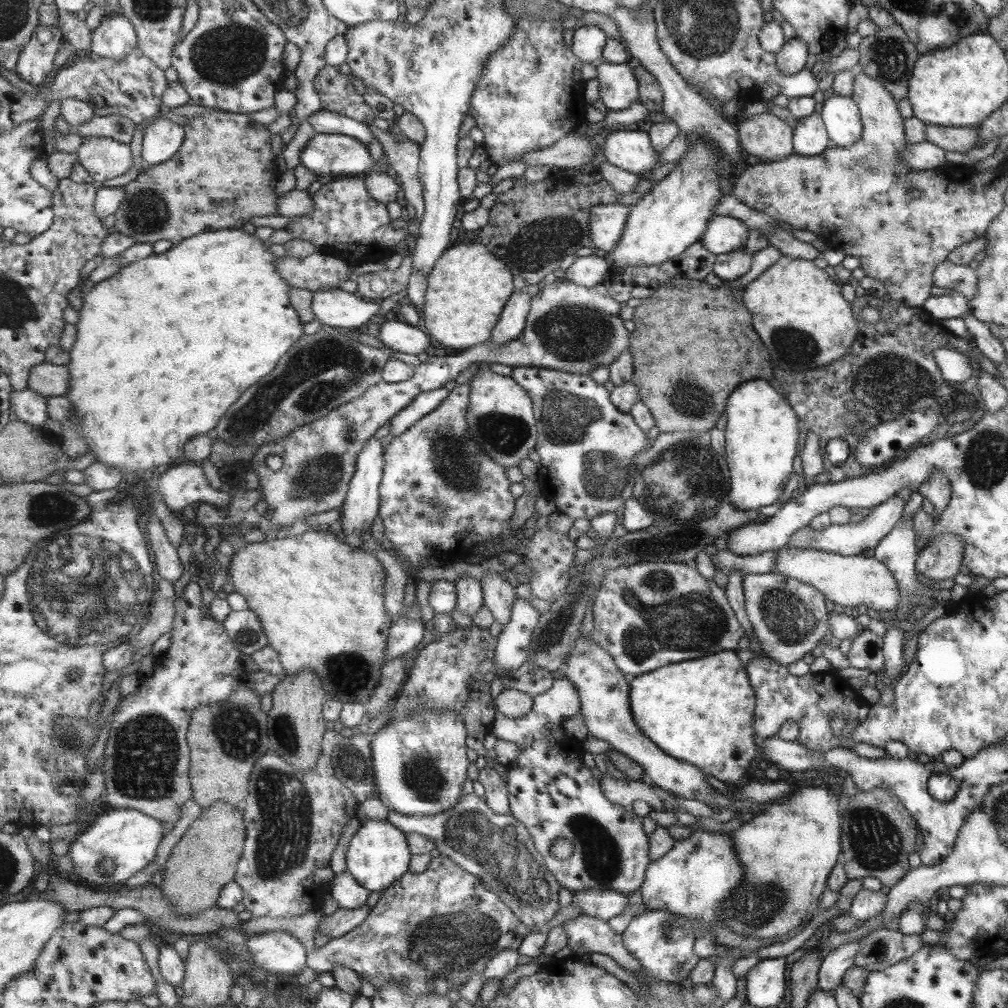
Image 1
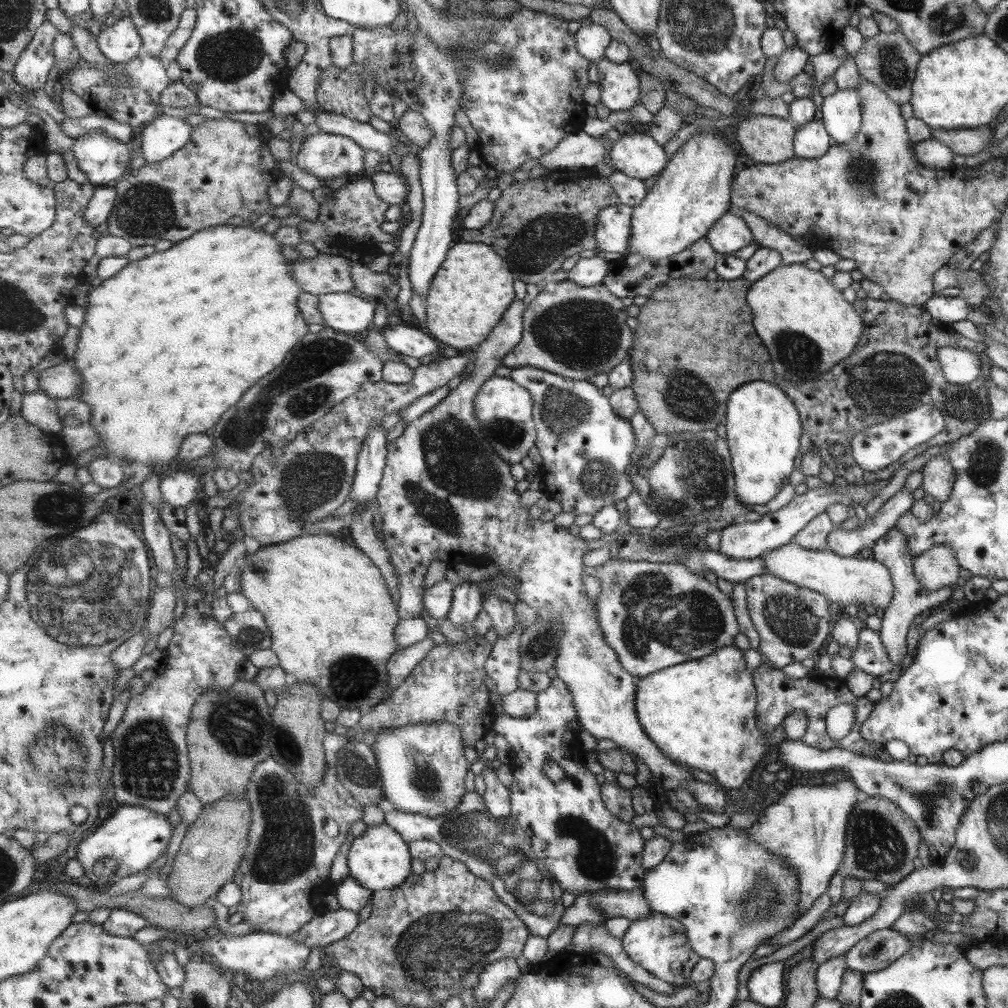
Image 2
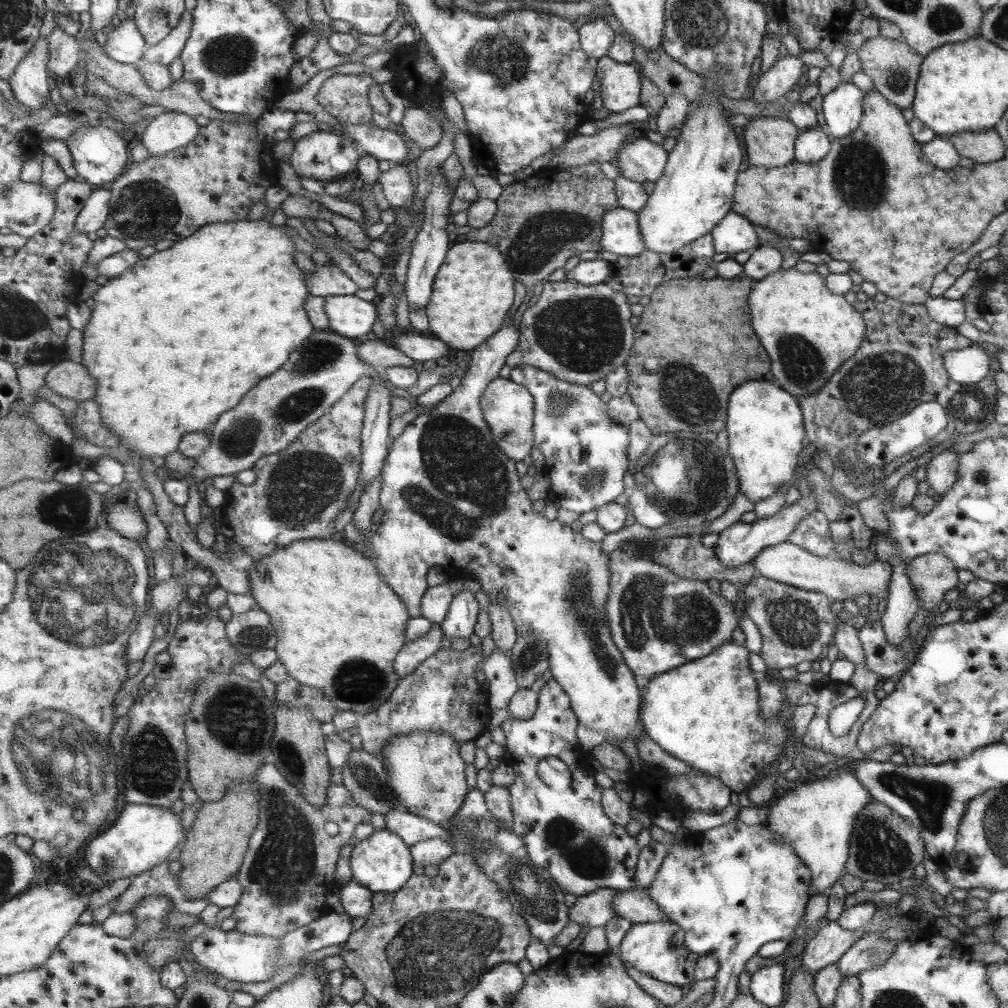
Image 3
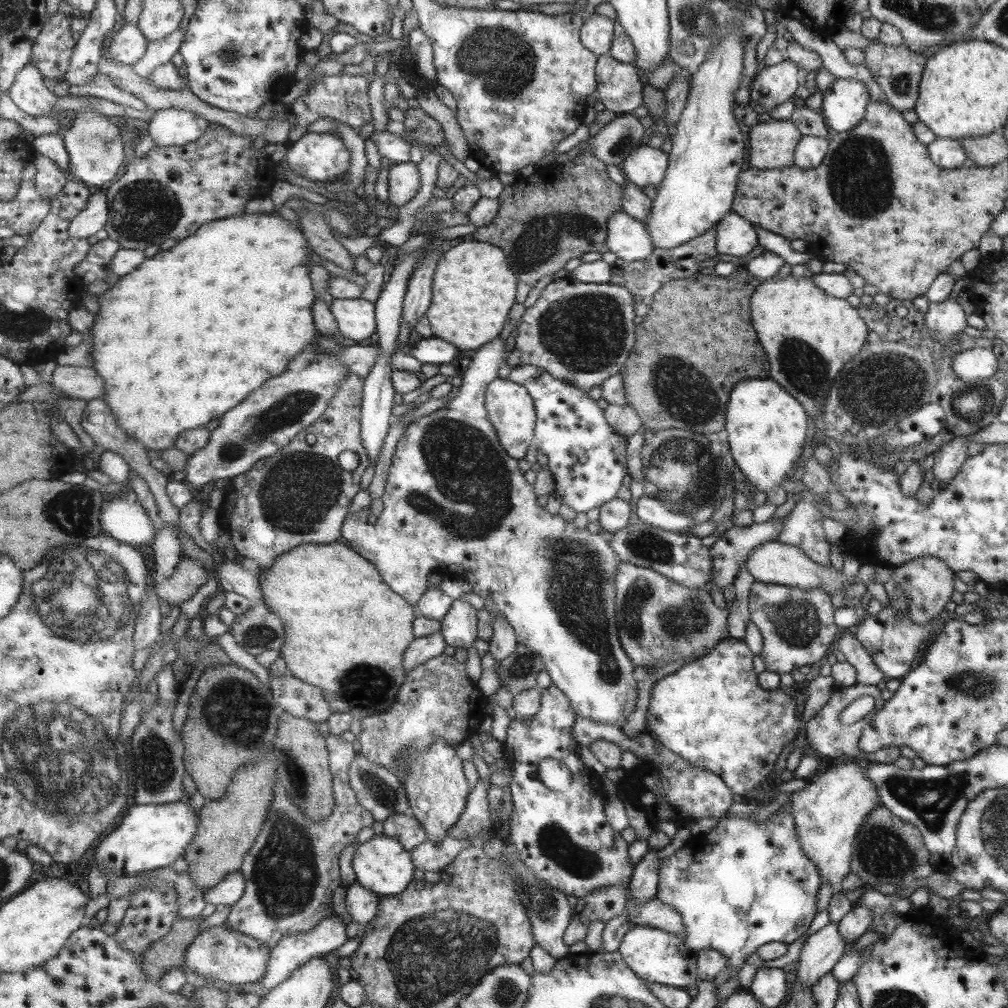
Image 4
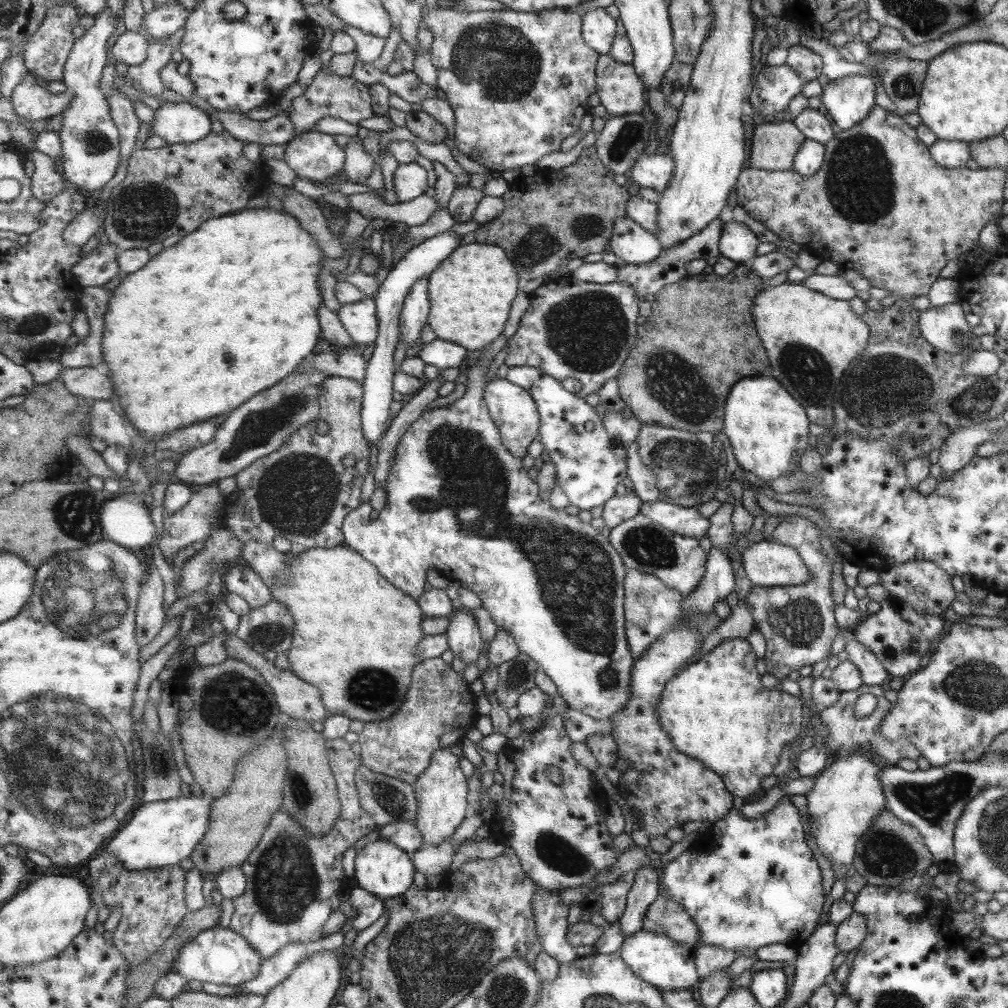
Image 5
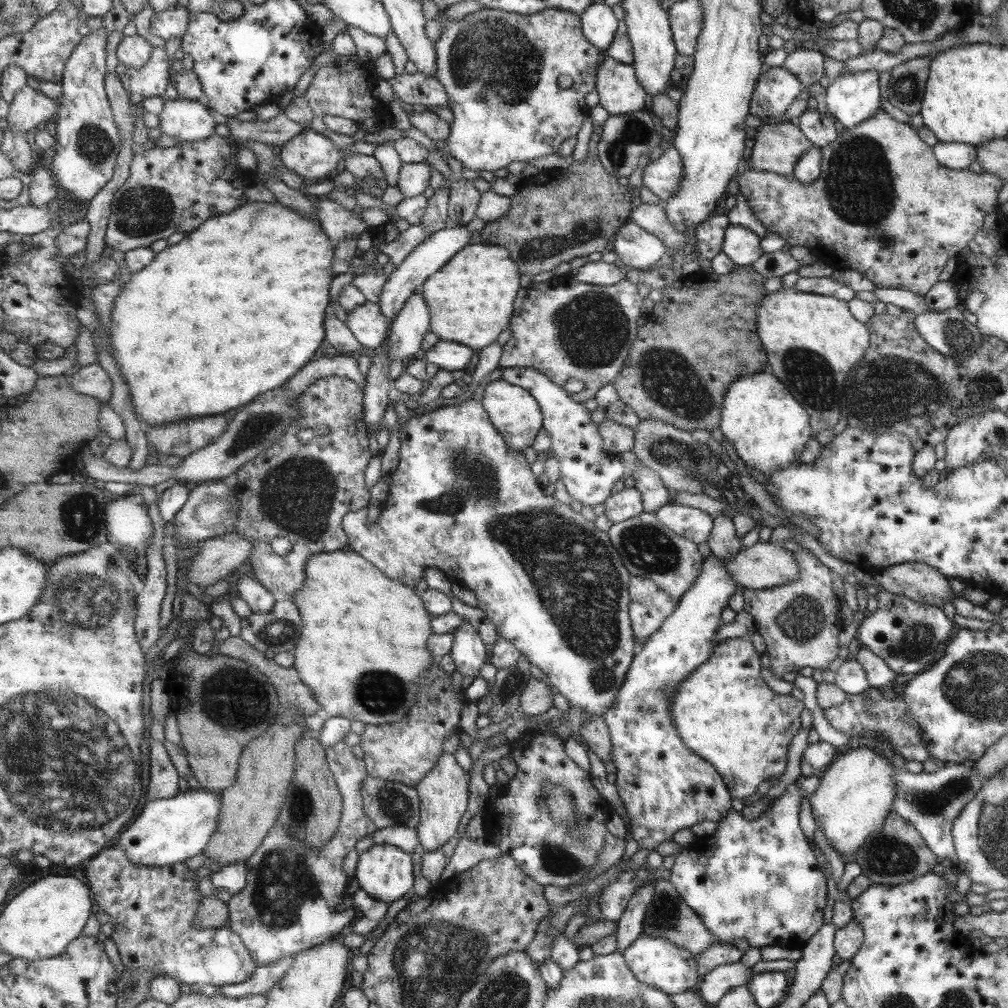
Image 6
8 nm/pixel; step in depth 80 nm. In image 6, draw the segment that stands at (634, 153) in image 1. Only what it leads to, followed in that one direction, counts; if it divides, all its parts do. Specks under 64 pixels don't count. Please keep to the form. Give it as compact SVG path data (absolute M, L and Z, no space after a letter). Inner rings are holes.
M670 146L664 153L643 165L641 182L643 187L649 189L661 203L675 196L679 190L678 182L682 175L682 160L678 152Z

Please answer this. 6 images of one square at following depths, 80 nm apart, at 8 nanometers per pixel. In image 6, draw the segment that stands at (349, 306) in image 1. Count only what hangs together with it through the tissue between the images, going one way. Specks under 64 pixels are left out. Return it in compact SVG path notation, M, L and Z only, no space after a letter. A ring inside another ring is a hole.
M367 301L346 315L347 326L353 331L355 338L366 349L374 351L386 337L388 328L393 326L382 313L380 304Z

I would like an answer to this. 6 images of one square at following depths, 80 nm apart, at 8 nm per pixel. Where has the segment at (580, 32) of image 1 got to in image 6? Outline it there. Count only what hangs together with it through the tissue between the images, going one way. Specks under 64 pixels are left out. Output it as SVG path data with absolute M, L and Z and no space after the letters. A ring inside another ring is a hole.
M593 3L582 14L583 32L587 40L601 51L608 52L616 37L620 20L613 14L611 6Z

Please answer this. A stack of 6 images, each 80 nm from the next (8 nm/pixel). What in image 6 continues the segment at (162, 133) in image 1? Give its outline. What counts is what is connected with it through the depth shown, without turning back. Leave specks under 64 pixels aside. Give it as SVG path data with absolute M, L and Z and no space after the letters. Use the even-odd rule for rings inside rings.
M177 98L167 100L159 113L159 130L179 142L207 140L215 135L217 122L198 101Z

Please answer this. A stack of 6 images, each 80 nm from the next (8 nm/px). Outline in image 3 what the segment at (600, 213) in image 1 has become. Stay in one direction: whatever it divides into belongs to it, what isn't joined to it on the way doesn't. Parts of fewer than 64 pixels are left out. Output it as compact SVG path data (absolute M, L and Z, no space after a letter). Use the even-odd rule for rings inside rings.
M621 206L606 212L603 219L602 248L619 257L634 257L645 248L642 244L636 212Z

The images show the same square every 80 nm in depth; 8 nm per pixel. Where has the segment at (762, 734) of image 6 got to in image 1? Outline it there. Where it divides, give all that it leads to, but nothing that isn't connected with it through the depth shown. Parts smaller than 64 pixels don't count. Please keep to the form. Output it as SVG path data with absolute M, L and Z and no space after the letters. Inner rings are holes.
M731 650L716 652L700 659L667 664L666 667L655 668L653 672L631 679L631 710L638 728L667 756L695 765L702 769L703 774L709 774L731 788L743 776L743 766L747 768L749 760L755 754L754 728L751 728L753 694L747 677L743 664L737 660L735 651Z

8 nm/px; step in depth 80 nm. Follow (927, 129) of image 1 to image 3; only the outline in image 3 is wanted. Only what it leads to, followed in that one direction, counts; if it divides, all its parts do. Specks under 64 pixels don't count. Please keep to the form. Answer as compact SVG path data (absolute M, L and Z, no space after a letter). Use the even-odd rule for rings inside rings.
M993 128L977 132L958 132L942 138L948 140L960 157L971 158L976 163L1002 159L1007 147Z

